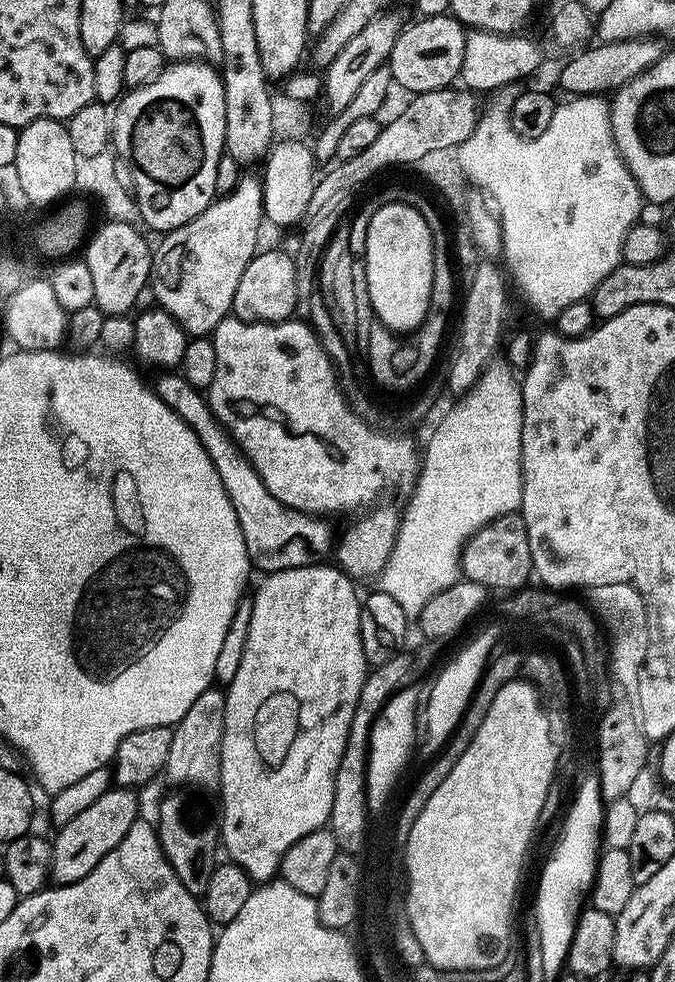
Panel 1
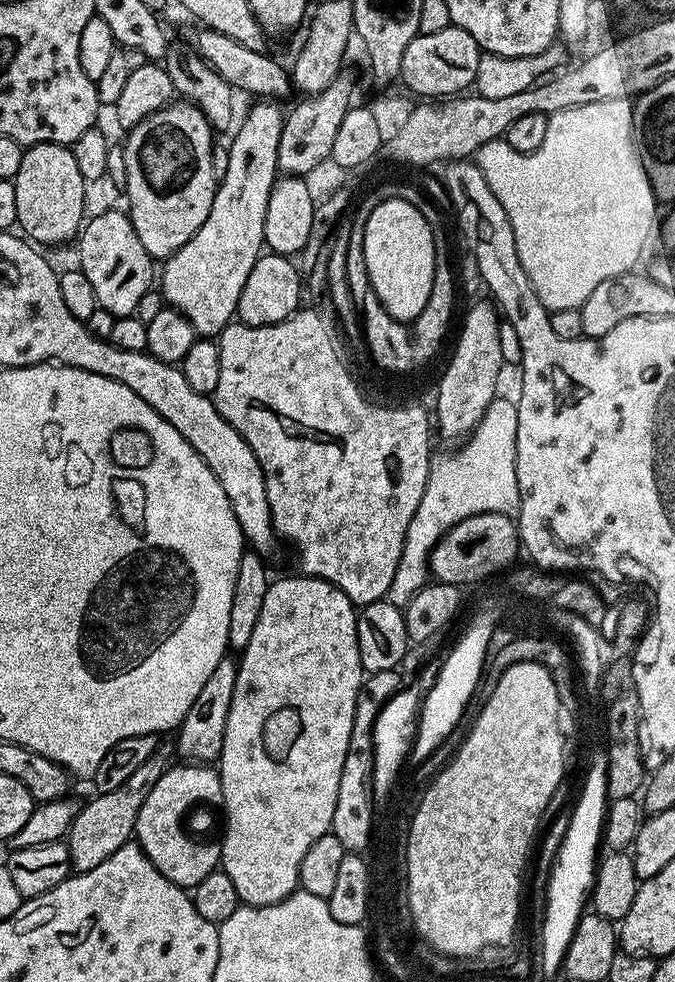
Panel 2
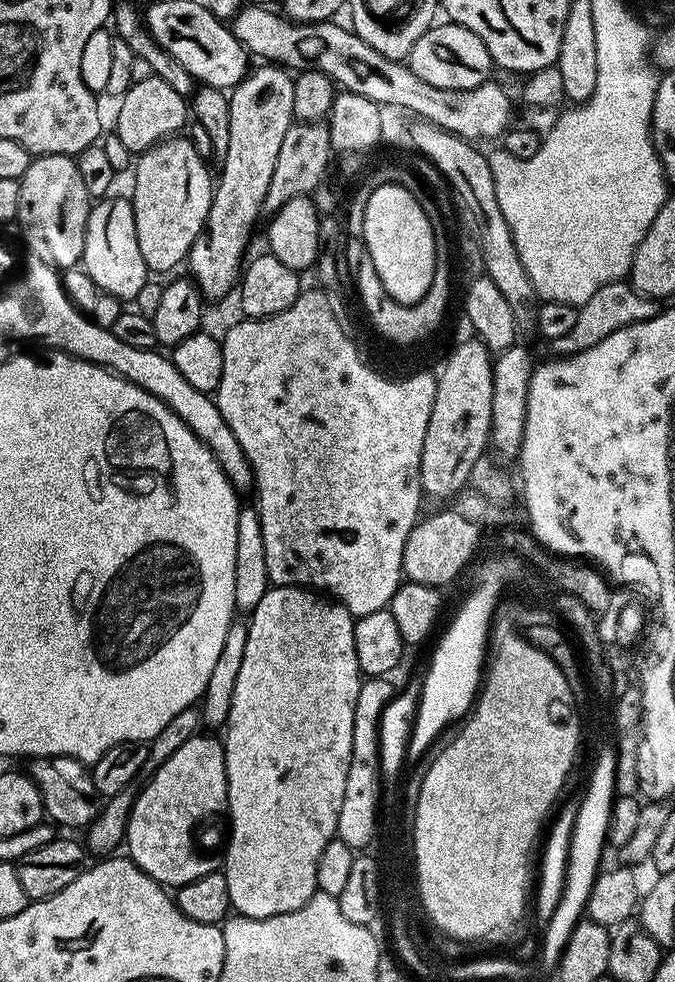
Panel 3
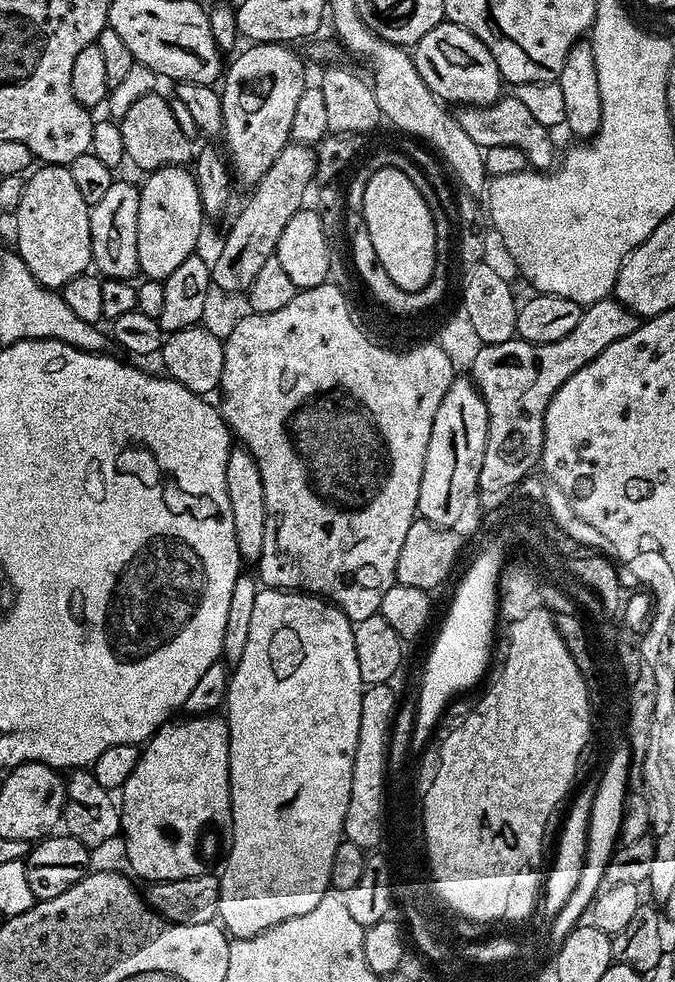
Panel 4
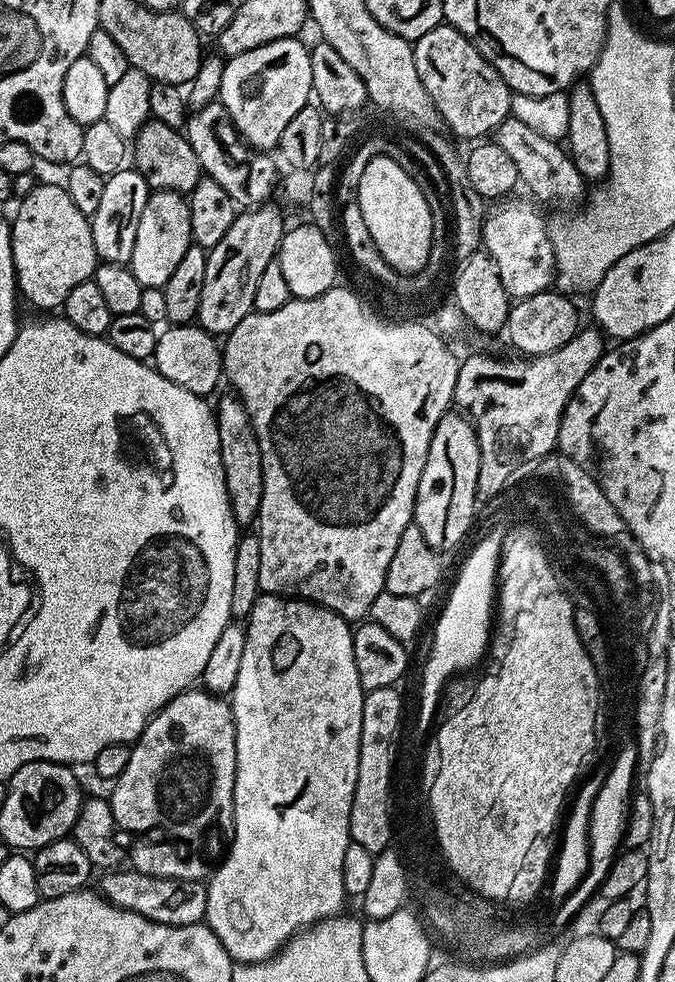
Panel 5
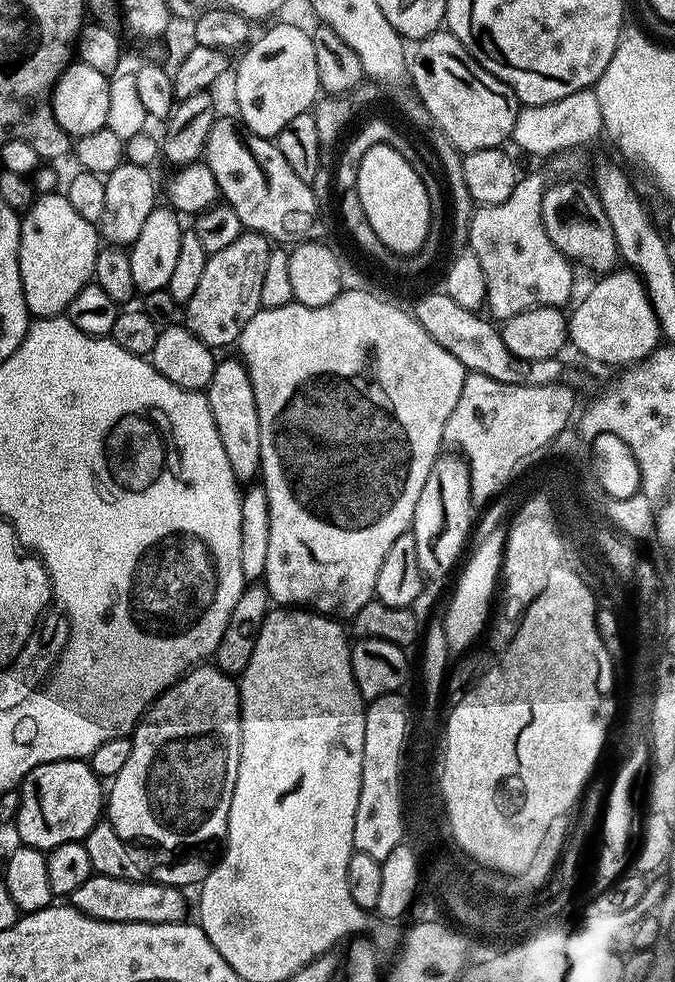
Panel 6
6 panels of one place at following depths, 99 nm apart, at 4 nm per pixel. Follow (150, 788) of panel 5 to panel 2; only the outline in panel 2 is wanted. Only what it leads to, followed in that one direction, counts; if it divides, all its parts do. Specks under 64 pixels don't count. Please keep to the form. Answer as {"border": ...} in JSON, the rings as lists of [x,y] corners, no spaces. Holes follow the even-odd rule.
{"border":[[[204,762],[180,763],[184,764],[169,766],[154,782],[154,790],[146,794],[146,802],[138,810],[134,840],[170,882],[191,890],[206,874],[221,867],[224,799],[220,773],[215,767]]]}

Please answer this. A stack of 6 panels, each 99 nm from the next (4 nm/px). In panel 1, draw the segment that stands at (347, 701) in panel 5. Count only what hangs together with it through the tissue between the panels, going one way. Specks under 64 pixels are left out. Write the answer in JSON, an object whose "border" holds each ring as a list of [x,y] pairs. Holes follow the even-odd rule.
{"border":[[[317,562],[307,564],[301,568],[287,568],[281,572],[269,572],[263,577],[264,581],[260,584],[256,596],[251,597],[252,613],[250,614],[250,630],[246,634],[246,648],[242,654],[242,666],[238,666],[238,670],[234,674],[234,678],[226,686],[226,695],[224,697],[224,733],[222,734],[222,744],[220,746],[220,782],[218,785],[218,793],[220,792],[220,800],[224,803],[224,821],[219,821],[218,827],[222,833],[222,848],[228,851],[227,859],[231,863],[237,864],[241,870],[250,877],[254,882],[271,881],[273,877],[280,871],[280,863],[286,854],[286,850],[290,850],[290,846],[294,846],[294,842],[298,842],[306,834],[323,829],[329,823],[332,807],[334,806],[334,778],[338,770],[338,762],[342,758],[342,754],[348,745],[348,729],[351,728],[351,722],[354,718],[355,708],[358,706],[359,695],[362,694],[364,680],[370,673],[370,665],[364,647],[362,646],[362,634],[360,633],[360,610],[362,607],[361,593],[356,593],[356,588],[352,585],[352,580],[340,568],[331,568],[328,564]]]}

